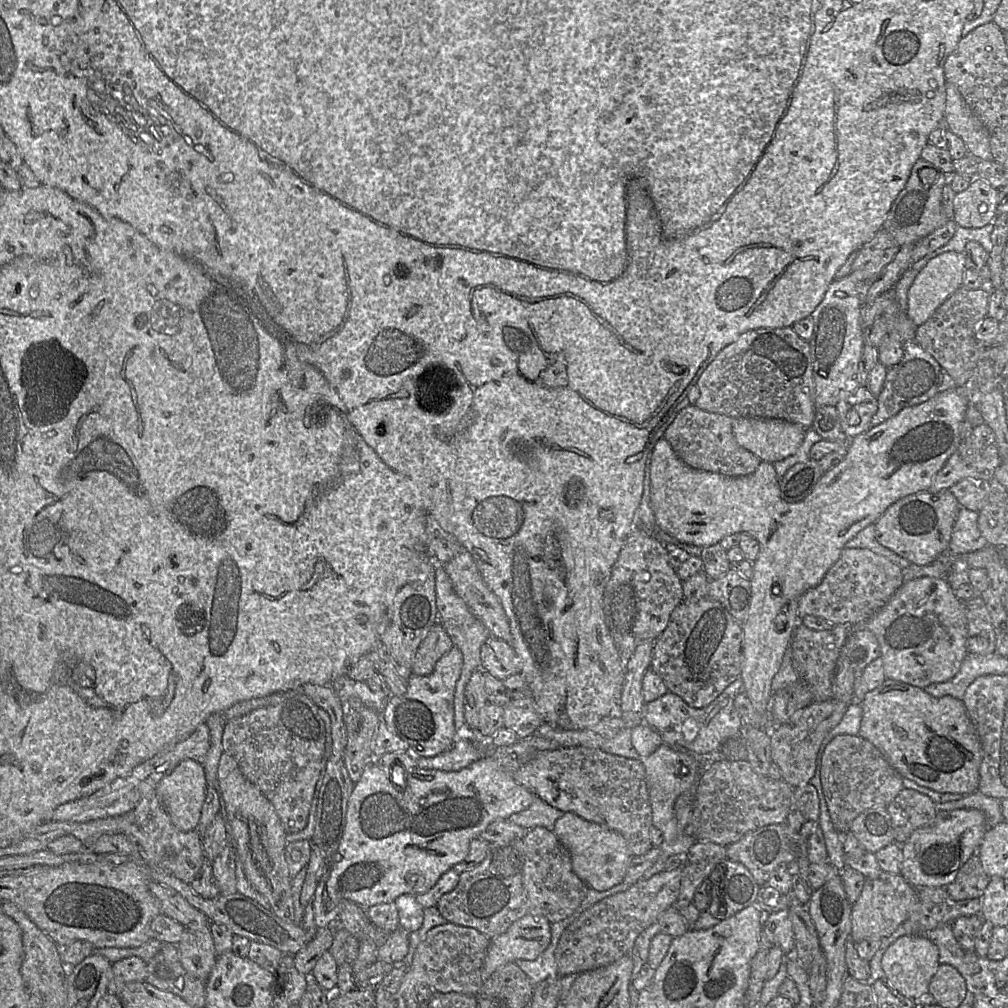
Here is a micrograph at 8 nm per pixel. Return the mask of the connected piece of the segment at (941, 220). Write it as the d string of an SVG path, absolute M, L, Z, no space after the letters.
M921 158L915 162L907 183L893 201L883 225L900 247L917 243L949 220L943 214L941 206L942 190L949 178Z

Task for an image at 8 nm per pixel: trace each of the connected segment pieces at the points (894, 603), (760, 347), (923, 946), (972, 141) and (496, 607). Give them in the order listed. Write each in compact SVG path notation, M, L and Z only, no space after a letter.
M943 577L904 582L871 618L850 629L868 630L875 635L886 679L923 690L930 684L953 678L968 654L965 605Z
M792 327L759 328L744 332L717 354L699 377L696 386L700 396L694 405L701 410L732 418L780 419L799 424L805 430L812 426L815 414L815 383L810 346Z
M924 935L899 937L885 950L881 959L881 967L889 984L911 999L928 992L929 983L939 965L938 947Z
M946 83L945 88L946 128L963 140L968 154L977 160L993 160L989 134L985 126L954 85Z
M467 551L456 554L449 562L442 564L457 595L465 602L470 612L487 628L491 637L510 642L510 628L498 597L489 589L481 577L472 555Z

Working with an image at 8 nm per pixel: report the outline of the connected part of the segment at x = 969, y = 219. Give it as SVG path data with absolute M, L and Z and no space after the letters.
M975 177L969 187L953 200L953 220L960 227L981 228L994 220L999 204L999 190Z

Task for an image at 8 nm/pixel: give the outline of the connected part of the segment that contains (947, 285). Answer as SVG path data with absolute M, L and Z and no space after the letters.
M944 252L930 259L915 277L907 293L907 315L916 326L922 325L935 310L962 286L966 266L965 253Z

